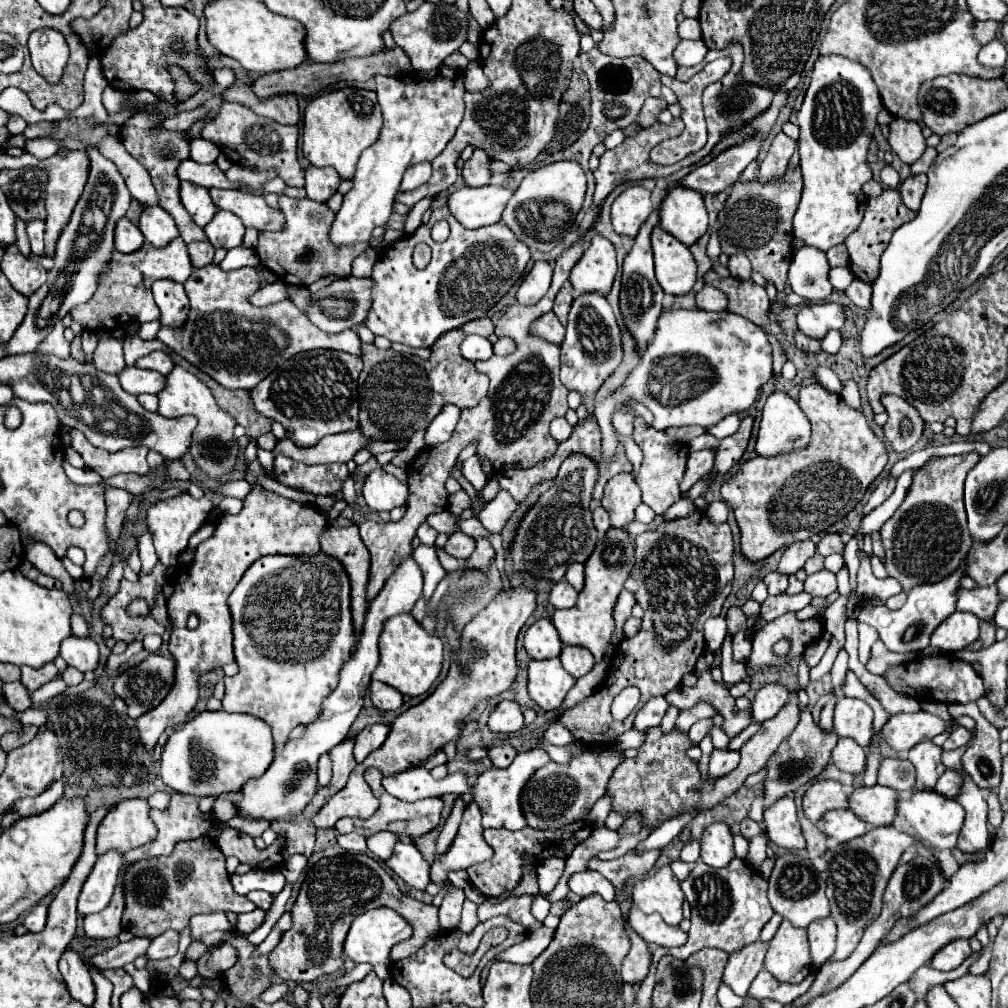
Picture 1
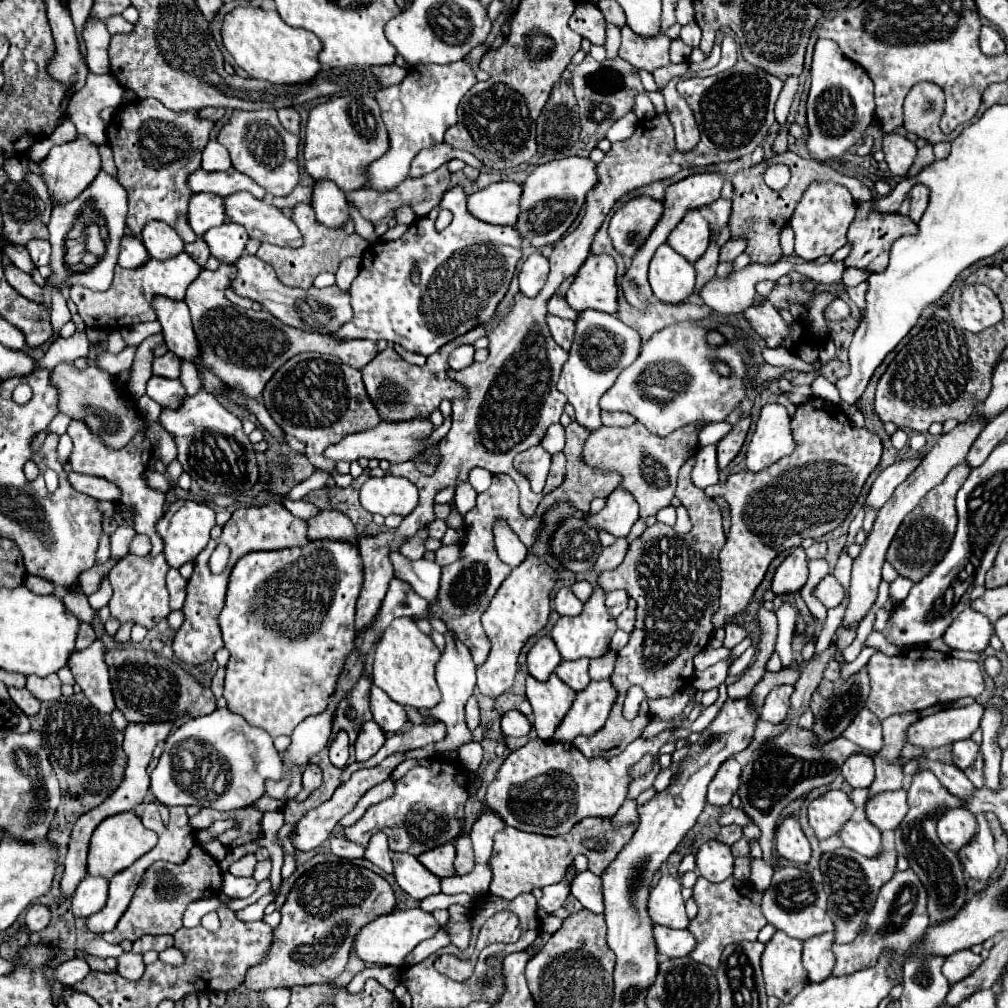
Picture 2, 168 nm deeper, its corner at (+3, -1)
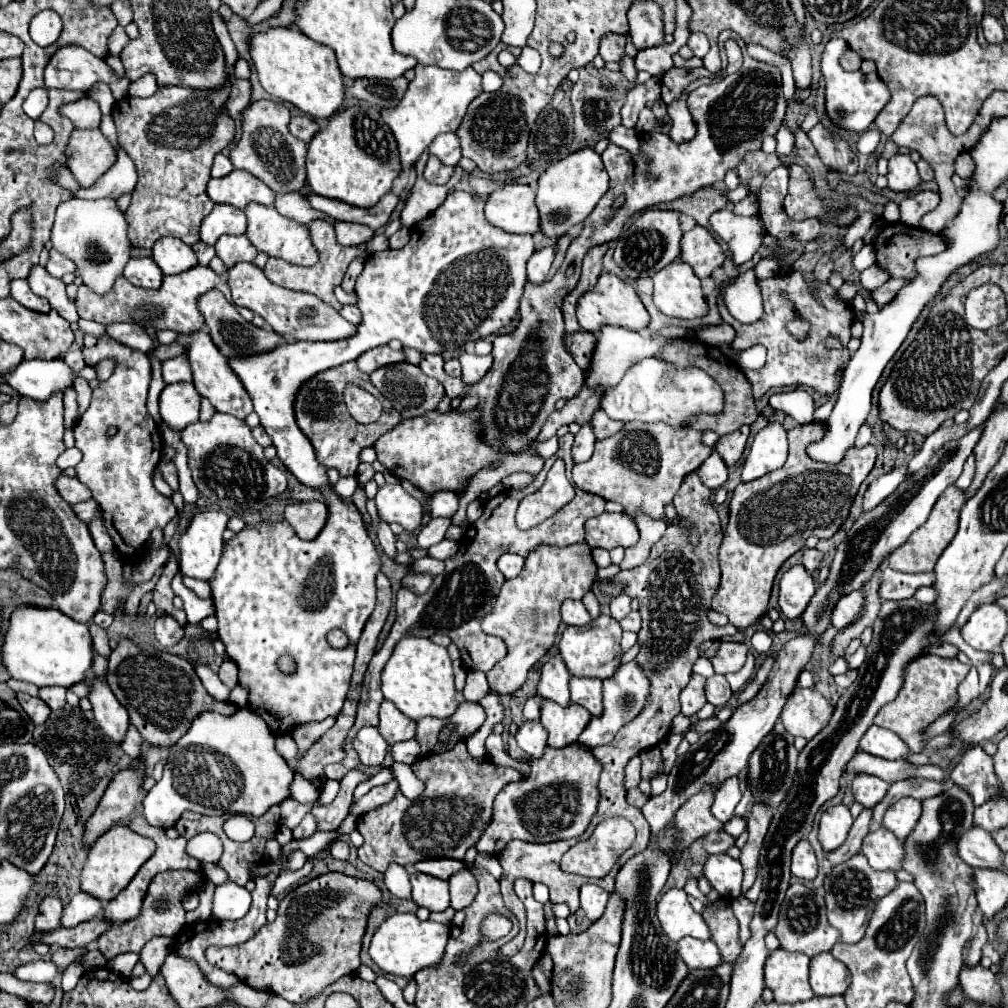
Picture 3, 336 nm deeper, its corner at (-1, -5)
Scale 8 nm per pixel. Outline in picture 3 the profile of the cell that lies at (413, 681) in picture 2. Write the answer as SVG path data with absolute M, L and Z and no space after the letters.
M406 636L398 642L394 654L390 656L382 672L382 692L386 700L390 700L404 716L414 722L424 716L450 718L460 706L458 692L454 688L452 660L448 656L448 650L428 638Z

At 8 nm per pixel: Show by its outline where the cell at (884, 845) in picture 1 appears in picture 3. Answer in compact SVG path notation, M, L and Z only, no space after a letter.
M856 854L854 858L846 860L844 864L838 864L830 870L830 874L824 880L824 890L826 890L826 910L828 910L828 922L840 932L840 940L846 944L854 944L864 936L868 914L876 906L876 902L892 892L896 888L898 880L894 872L876 872L870 870L866 856Z

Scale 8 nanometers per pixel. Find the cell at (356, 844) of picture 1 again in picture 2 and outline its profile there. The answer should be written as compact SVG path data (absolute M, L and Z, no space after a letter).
M332 838L330 840L330 850L340 856L340 858L348 858L348 860L356 860L356 858L364 858L364 846L356 844L352 840L346 838Z

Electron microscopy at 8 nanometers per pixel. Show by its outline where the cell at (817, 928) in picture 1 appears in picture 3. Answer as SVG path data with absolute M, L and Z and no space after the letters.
M818 954L810 962L810 986L816 996L842 996L850 986L850 972L832 954Z

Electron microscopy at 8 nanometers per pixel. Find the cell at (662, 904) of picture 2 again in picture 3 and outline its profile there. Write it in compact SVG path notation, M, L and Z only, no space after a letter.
M668 890L660 902L658 902L658 920L662 924L662 930L668 934L672 942L678 942L686 936L708 940L710 930L702 914L694 912L694 908L688 902L688 896L684 890Z

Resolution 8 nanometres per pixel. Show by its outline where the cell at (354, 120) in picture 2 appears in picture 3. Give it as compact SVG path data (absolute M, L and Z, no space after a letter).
M350 106L336 114L324 130L308 144L308 184L314 194L346 202L358 208L370 208L390 192L392 182L400 176L402 164L398 144L388 124L376 108Z

